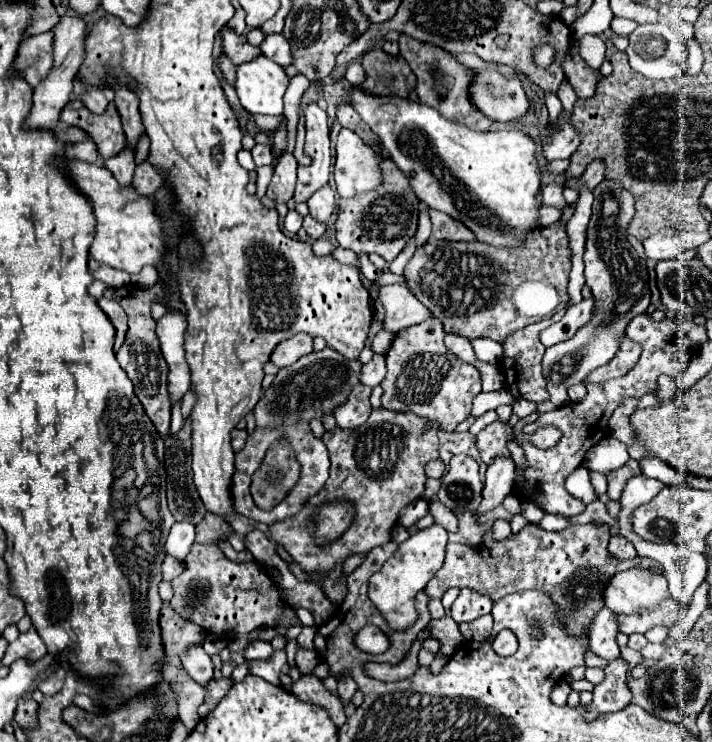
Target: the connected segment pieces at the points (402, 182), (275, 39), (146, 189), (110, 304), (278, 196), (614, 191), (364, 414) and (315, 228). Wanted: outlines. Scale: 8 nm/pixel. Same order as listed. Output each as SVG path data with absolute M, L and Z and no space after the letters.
M383 158L379 170L381 186L377 186L371 192L363 192L355 198L339 202L335 238L341 248L365 254L379 254L387 262L393 262L393 258L405 248L405 244L413 238L417 230L419 200L411 190L407 176L397 168L397 164L391 158Z
M279 34L279 36L265 36L263 44L261 44L261 52L273 60L279 66L291 66L293 62L293 54L291 54L291 46L289 42Z
M143 162L137 166L135 178L133 178L135 192L139 192L141 196L151 196L161 186L163 186L163 174L159 174L149 162Z
M99 298L97 300L99 308L107 314L107 318L111 320L113 328L115 328L115 352L121 348L123 340L125 340L125 334L127 334L127 314L125 310L115 302L115 300L109 300L109 298Z
M283 154L275 164L275 172L267 188L267 198L275 202L287 202L293 196L295 180L297 180L297 162L293 154Z
M603 180L601 184L597 184L597 188L593 190L595 194L595 202L593 202L593 214L591 214L591 222L587 228L587 242L585 242L585 254L583 254L583 262L585 262L585 278L587 278L587 286L593 292L595 298L595 314L591 318L591 322L587 326L583 326L571 340L565 340L561 344L555 344L551 348L547 348L545 356L543 356L543 376L547 380L547 390L551 394L551 402L555 406L563 406L567 404L569 396L567 396L567 388L571 384L577 384L583 380L583 376L587 376L587 372L607 364L607 360L611 360L611 356L615 356L615 336L619 336L619 332L625 332L627 324L639 316L645 314L649 308L649 274L647 274L647 266L645 260L639 258L639 254L635 252L635 248L627 242L627 224L631 222L633 216L633 194L629 190L623 188L623 184L619 184L617 180Z
M363 384L353 386L351 392L349 392L347 402L343 402L341 406L337 406L333 410L337 426L339 428L357 428L357 426L361 426L371 414L369 396L371 396L369 386L363 386Z
M305 216L305 218L303 218L303 228L307 230L307 234L309 234L313 240L319 240L319 238L325 234L325 224L313 220L311 216Z

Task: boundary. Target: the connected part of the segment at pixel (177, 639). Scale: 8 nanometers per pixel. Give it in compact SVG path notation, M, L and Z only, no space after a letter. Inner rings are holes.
M167 602L161 608L161 632L163 632L163 644L167 656L183 652L191 644L201 644L205 638L203 628L197 624L181 618Z

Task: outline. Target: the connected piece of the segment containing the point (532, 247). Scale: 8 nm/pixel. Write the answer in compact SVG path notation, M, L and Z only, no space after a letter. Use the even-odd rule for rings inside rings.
M555 222L547 228L539 228L531 234L527 234L527 240L523 242L521 248L495 248L495 246L489 246L489 244L481 244L481 242L447 242L447 240L433 240L433 242L427 242L425 246L417 248L413 258L407 262L405 266L405 282L409 286L409 290L415 294L415 298L427 306L427 310L431 312L431 316L435 316L437 320L441 320L443 324L443 330L447 334L459 334L459 336L465 336L465 338L491 338L491 340L497 340L497 342L503 342L507 334L528 326L545 318L550 318L560 310L565 310L569 306L569 294L567 294L567 284L569 284L569 272L571 272L571 248L569 248L569 236L567 236L567 230L565 230L565 224L563 222ZM483 262L489 262L495 272L497 272L497 292L483 292L483 290L477 290L477 288L483 288L483 286L477 286L477 280L483 278Z

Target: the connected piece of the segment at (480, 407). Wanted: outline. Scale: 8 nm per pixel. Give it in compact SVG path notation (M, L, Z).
M499 390L499 392L487 392L487 394L481 392L477 396L477 406L473 406L473 412L471 414L477 418L477 416L489 412L489 410L495 410L501 404L513 404L511 396L507 396L503 390Z

